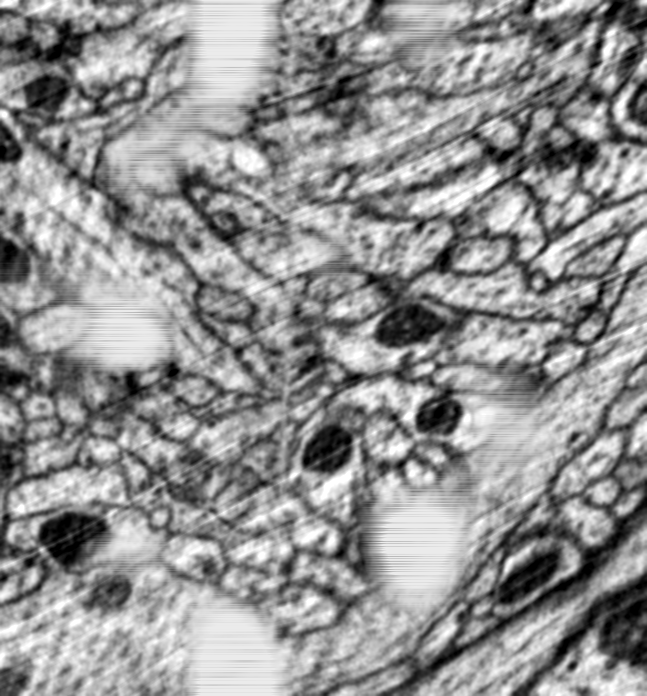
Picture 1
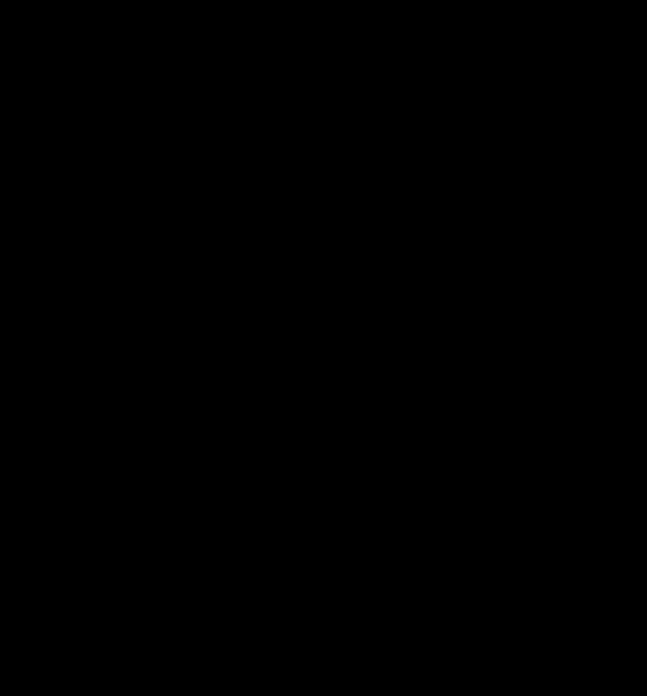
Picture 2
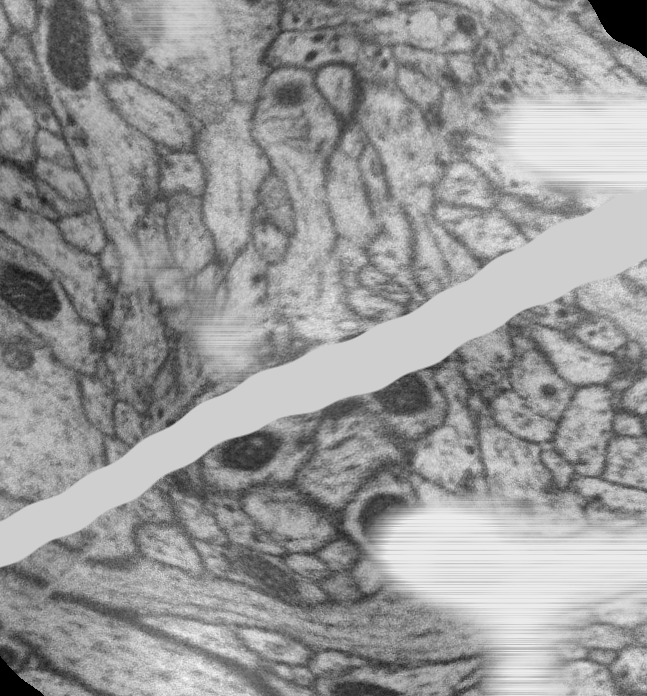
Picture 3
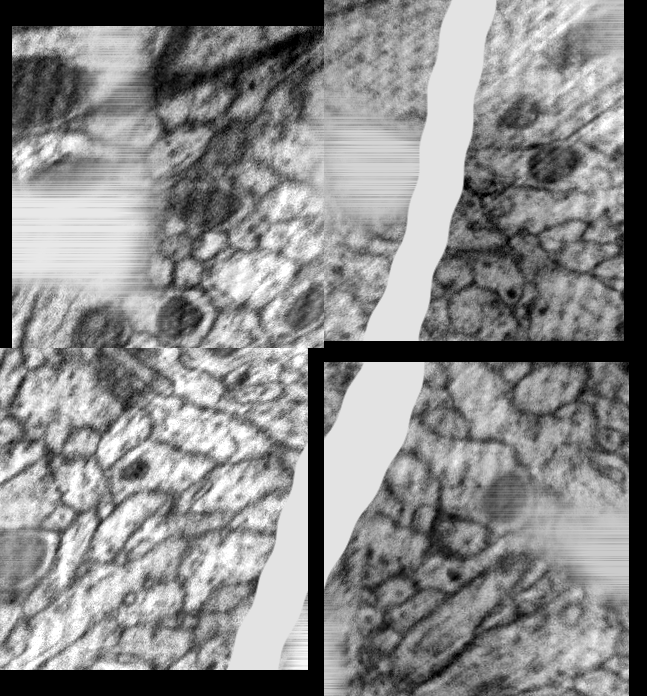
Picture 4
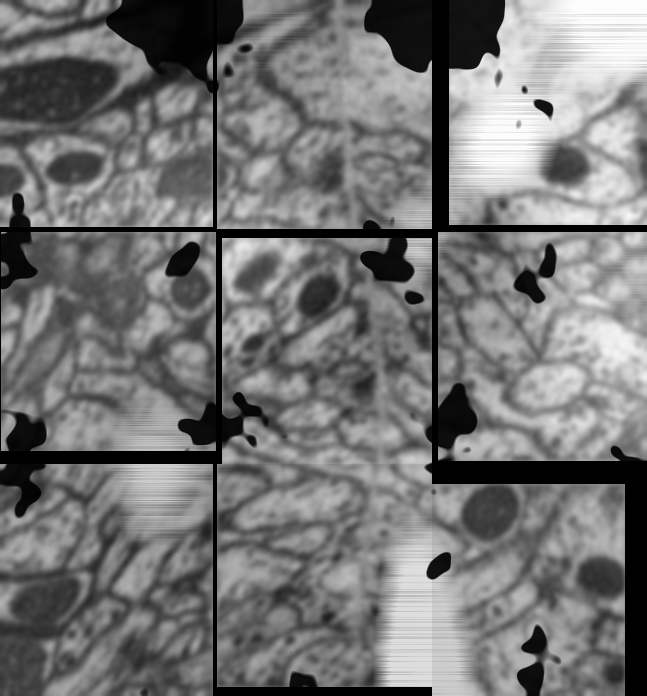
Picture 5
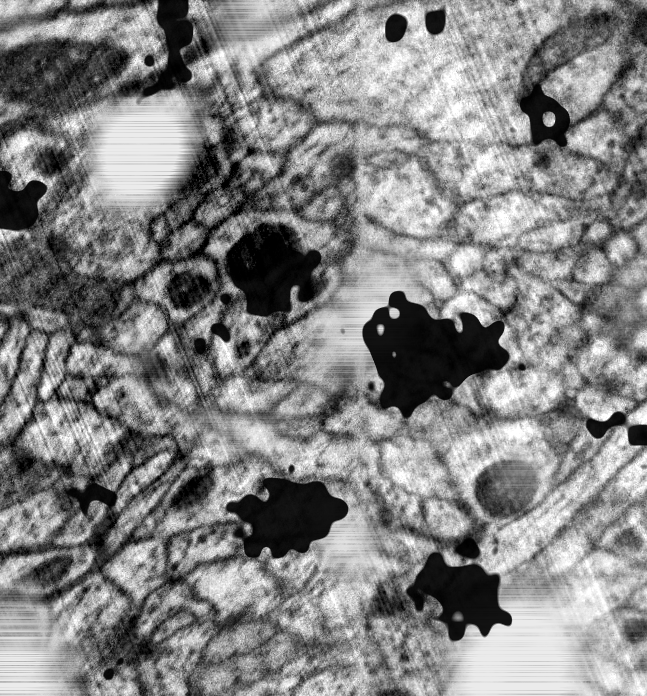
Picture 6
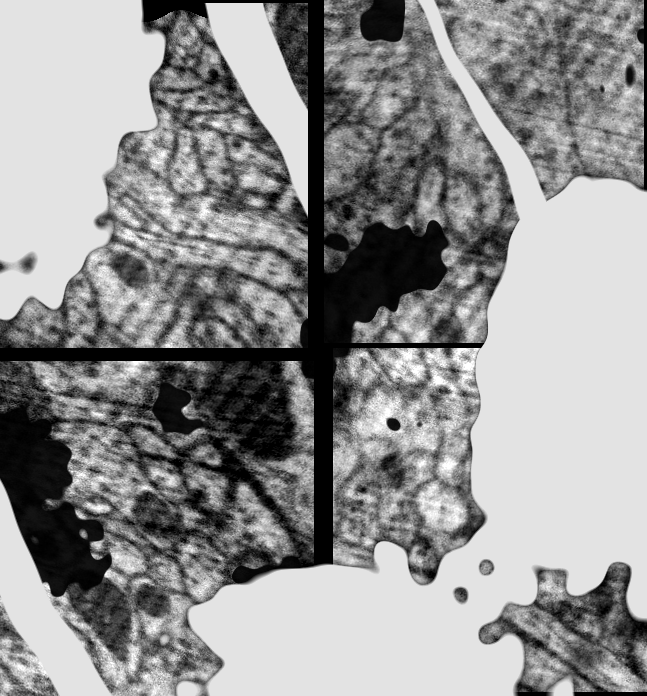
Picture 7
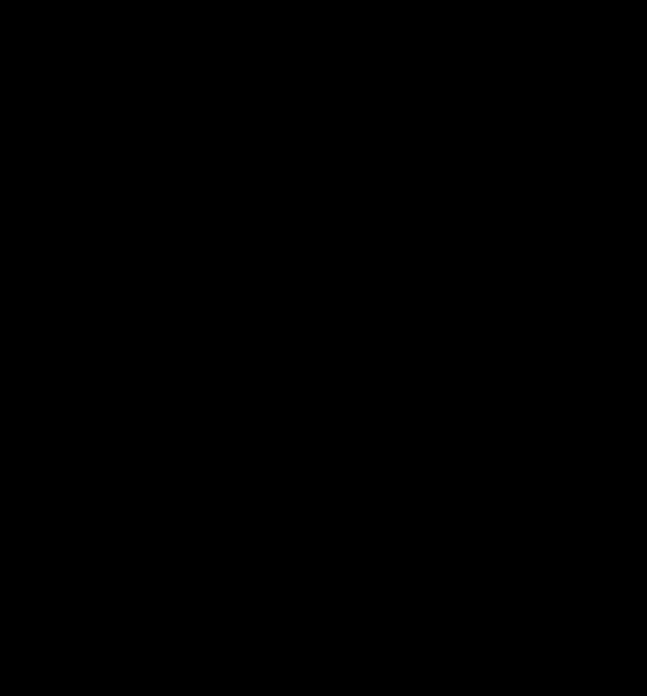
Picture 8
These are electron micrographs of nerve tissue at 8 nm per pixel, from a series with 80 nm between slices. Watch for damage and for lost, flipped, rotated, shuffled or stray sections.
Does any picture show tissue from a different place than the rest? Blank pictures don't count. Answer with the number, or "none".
none

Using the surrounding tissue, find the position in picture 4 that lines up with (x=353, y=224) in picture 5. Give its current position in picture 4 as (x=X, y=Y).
(x=324, y=231)

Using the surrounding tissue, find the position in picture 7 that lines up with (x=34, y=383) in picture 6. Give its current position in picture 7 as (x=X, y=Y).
(x=182, y=107)

